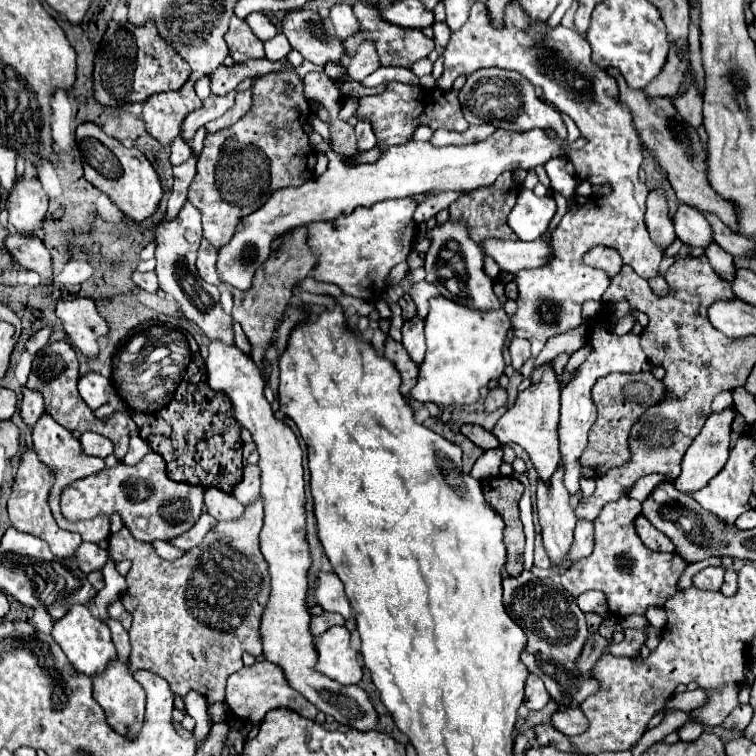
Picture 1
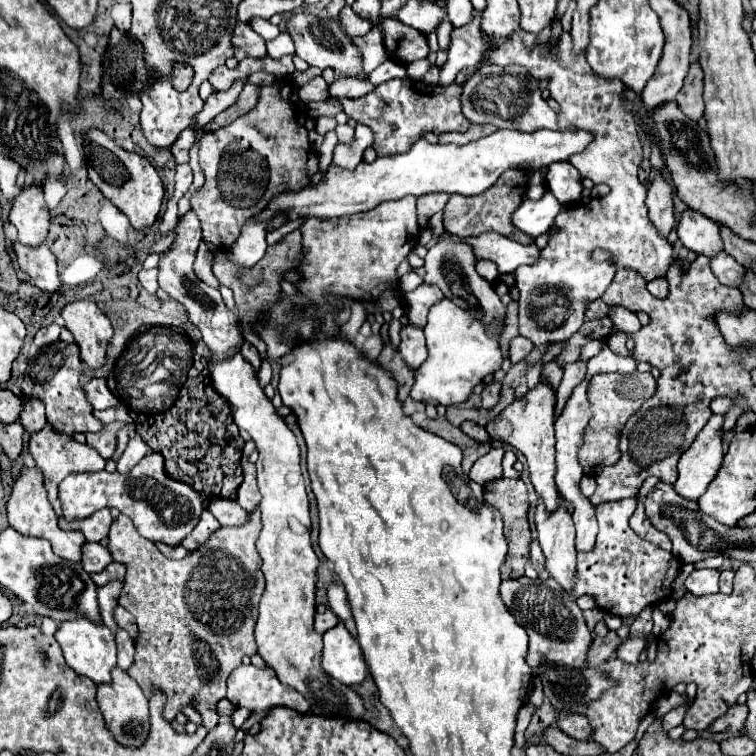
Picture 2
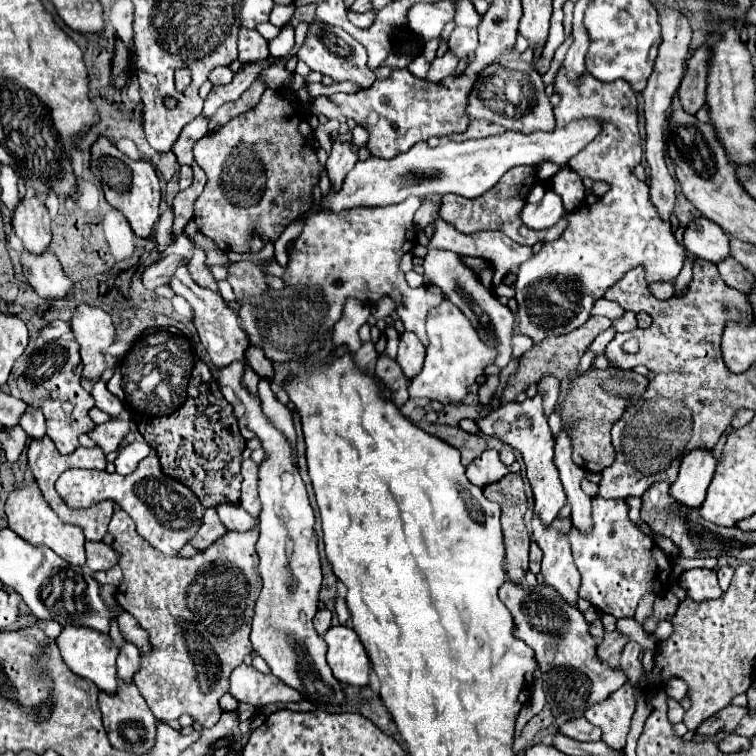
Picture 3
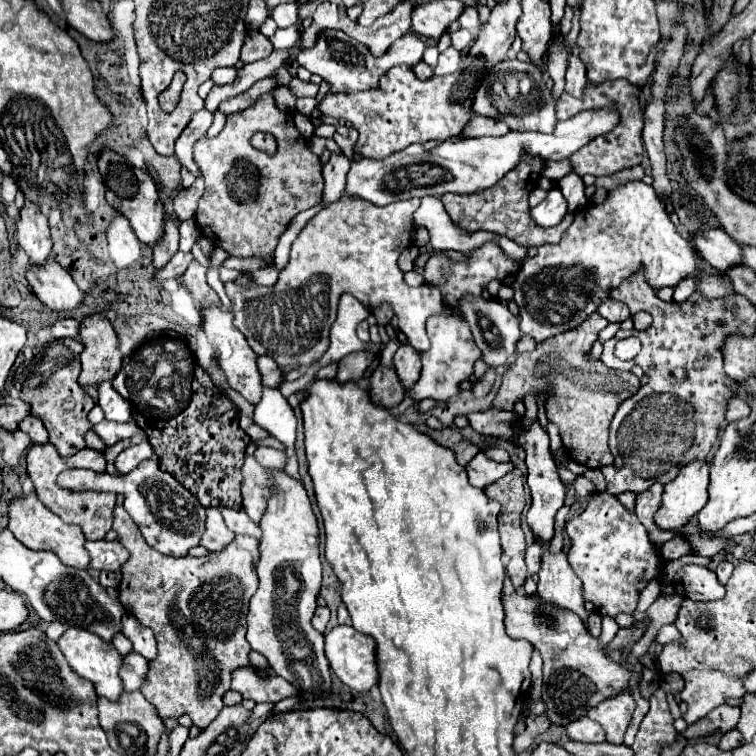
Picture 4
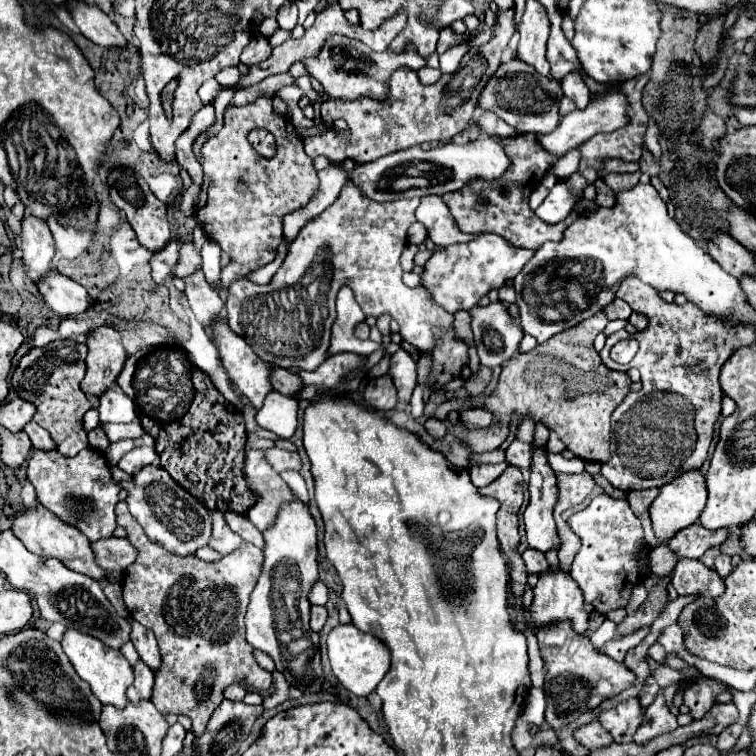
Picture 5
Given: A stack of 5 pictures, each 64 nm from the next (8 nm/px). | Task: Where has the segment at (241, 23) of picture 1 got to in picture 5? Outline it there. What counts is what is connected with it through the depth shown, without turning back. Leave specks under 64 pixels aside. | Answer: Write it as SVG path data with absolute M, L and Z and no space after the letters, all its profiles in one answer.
M254 34L250 38L250 44L244 48L244 52L240 56L240 62L244 62L246 66L252 66L252 64L262 62L266 56L270 56L271 52L272 47L269 40L262 35Z

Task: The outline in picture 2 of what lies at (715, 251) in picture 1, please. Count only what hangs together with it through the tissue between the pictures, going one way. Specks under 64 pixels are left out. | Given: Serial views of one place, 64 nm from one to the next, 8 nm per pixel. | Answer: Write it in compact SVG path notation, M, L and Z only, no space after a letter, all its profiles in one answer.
M718 252L718 256L710 258L710 266L712 266L712 272L716 274L716 278L726 286L738 286L740 278L744 276L744 266L738 264L726 252Z

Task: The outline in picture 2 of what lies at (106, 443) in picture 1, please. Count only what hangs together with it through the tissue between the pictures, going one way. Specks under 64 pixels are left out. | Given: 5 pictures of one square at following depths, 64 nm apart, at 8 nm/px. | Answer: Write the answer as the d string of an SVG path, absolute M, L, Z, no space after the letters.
M112 422L112 424L106 424L106 428L102 432L86 434L86 444L90 448L98 450L98 454L102 458L110 458L114 454L114 448L116 448L116 432L122 424L124 422Z

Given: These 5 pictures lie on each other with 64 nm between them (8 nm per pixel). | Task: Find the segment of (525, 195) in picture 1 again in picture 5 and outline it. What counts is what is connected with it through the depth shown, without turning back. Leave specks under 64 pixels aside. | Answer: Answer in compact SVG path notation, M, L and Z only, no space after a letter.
M574 172L568 180L558 180L546 200L536 210L536 216L548 224L562 222L574 210L576 196L580 196L584 188L586 180L580 172Z

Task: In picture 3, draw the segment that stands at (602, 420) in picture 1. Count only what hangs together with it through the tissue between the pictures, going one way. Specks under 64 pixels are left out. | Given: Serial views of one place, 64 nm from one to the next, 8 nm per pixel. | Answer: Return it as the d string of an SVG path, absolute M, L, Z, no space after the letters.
M588 370L582 378L578 378L570 390L568 402L564 404L562 418L576 418L572 458L582 470L598 474L614 462L614 446L610 442L612 424L634 400L640 400L648 384L648 378L636 374L634 370Z

